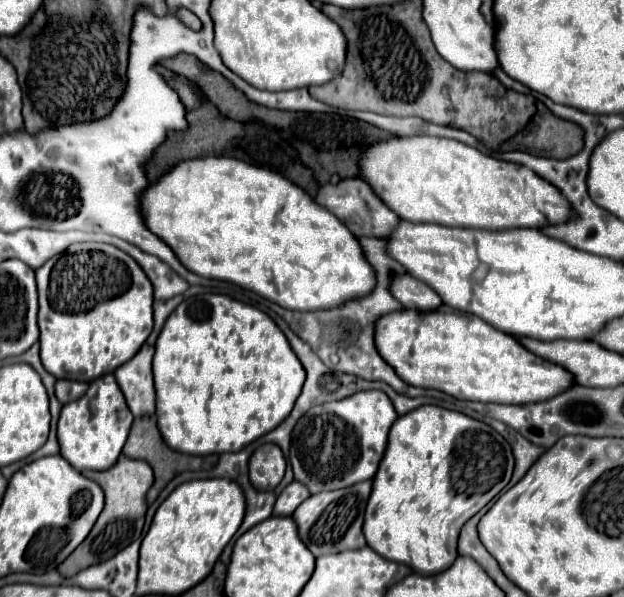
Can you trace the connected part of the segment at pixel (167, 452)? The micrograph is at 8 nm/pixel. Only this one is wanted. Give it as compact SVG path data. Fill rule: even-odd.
M145 415L145 417L139 417L139 419L133 421L129 439L127 439L125 447L123 447L123 455L127 455L129 459L143 459L143 461L147 461L147 463L153 467L153 471L155 471L155 483L153 483L153 487L151 487L149 493L147 493L147 503L149 503L149 505L157 499L157 495L161 493L161 489L163 489L177 473L187 471L187 469L197 471L197 469L201 467L201 457L189 457L189 455L183 455L183 453L175 453L175 451L171 451L171 449L163 443L161 433L159 433L159 429L157 429L155 415Z

